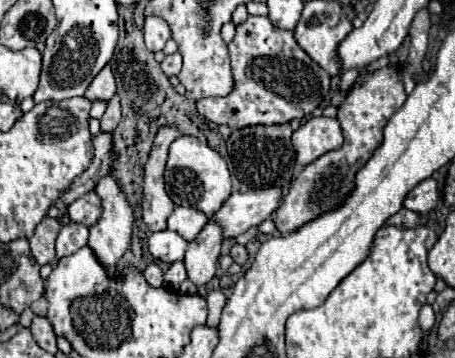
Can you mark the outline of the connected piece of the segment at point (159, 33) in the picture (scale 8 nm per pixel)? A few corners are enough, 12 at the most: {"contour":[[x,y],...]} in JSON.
{"contour":[[158,16],[144,20],[146,48],[158,52],[170,38],[170,28]]}

